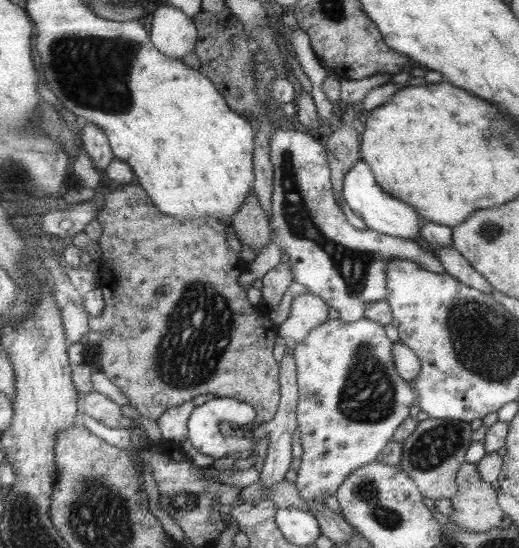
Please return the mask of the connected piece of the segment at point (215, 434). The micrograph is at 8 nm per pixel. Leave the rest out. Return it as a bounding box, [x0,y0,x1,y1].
[188,397,255,460]

